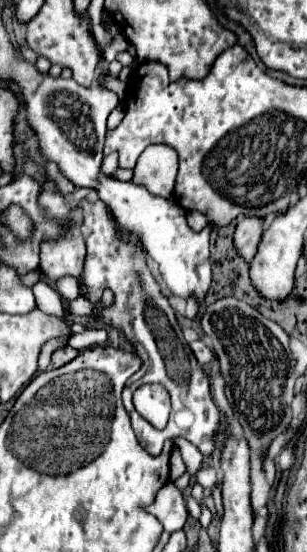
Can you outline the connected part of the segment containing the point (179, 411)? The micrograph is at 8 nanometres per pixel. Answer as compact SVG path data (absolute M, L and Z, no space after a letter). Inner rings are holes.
M80 200L74 210L82 214L82 222L86 226L86 262L80 278L80 294L98 304L102 298L104 288L110 288L114 292L114 302L110 308L96 306L94 316L102 320L104 324L112 326L112 318L126 318L126 322L132 322L134 338L140 346L144 346L150 364L148 372L134 384L124 388L122 401L130 416L130 421L138 442L148 450L152 456L158 456L162 452L164 438L176 438L182 436L190 440L204 456L210 456L214 452L214 434L220 424L220 412L214 406L210 398L210 384L204 370L200 370L194 352L190 350L188 342L182 336L180 324L176 322L174 308L170 306L168 298L162 294L160 284L152 276L148 268L148 254L144 246L126 230L118 228L118 222L114 222L114 216L110 214L110 208L106 202L96 200ZM142 384L162 384L170 396L172 396L172 412L168 426L164 430L156 430L151 424L136 412L132 401L132 392Z

